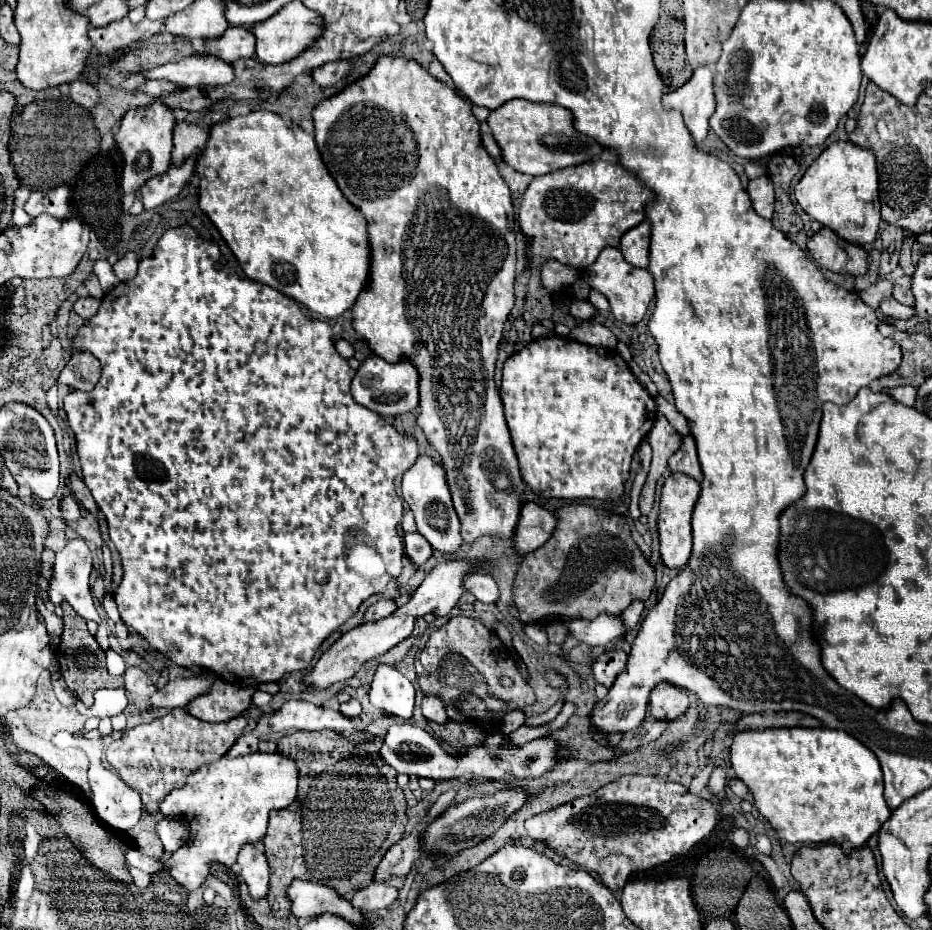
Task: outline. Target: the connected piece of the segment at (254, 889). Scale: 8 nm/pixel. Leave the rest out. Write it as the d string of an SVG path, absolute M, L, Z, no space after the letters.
M244 846L238 854L238 864L242 868L242 878L248 886L248 892L254 900L262 900L266 898L266 892L268 892L268 878L270 878L270 872L268 872L268 862L266 862L266 856L262 852L260 846Z

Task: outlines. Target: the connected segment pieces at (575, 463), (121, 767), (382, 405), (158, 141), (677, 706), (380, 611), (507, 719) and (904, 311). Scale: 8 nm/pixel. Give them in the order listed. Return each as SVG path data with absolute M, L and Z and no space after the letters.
M538 338L504 364L500 398L520 460L524 482L542 498L612 500L624 492L632 454L650 432L656 418L654 398L638 384L622 356L608 348L580 344L572 338Z
M174 708L170 714L156 718L150 724L140 724L122 732L118 740L108 744L106 760L118 772L122 782L140 794L144 810L154 814L160 812L160 802L170 790L186 784L190 772L206 762L222 758L244 734L244 728L244 716L232 718L230 722L208 723L190 716L184 708Z
M368 356L352 380L352 396L356 402L380 416L398 416L418 408L418 372L410 362L390 364L380 356Z
M152 102L144 108L128 110L120 122L118 134L114 136L116 148L122 156L122 178L120 186L124 194L138 192L142 184L150 178L164 174L170 168L170 152L172 152L172 130L174 130L174 116L164 104Z
M662 682L650 694L650 714L656 720L676 720L688 710L688 694L680 688Z
M378 600L368 608L368 612L364 616L364 622L376 622L380 618L386 618L394 610L396 610L396 604L392 600Z
M510 712L510 714L506 714L504 718L502 718L502 724L500 724L500 730L502 732L514 732L514 730L518 730L520 726L522 726L522 722L524 722L524 712Z
M894 298L882 300L882 302L880 302L880 310L882 310L886 316L890 316L890 318L902 318L902 320L908 320L908 318L914 316L914 308L904 306L904 304L900 304L898 300L894 300Z

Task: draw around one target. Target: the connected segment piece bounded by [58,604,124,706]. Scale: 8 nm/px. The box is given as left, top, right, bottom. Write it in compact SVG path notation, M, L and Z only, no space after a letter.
M62 604L64 610L64 632L62 632L62 642L60 642L60 654L58 654L58 662L60 662L60 672L62 678L66 680L68 688L72 692L76 692L78 700L84 706L92 706L94 698L92 694L98 688L122 688L124 686L124 678L122 676L112 676L106 670L106 662L104 662L104 650L98 646L96 638L88 632L86 628L86 620L78 614L74 614L74 610L70 610L70 606Z

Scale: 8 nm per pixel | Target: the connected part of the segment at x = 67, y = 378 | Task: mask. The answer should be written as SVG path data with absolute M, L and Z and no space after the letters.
M76 352L70 362L66 364L66 368L60 374L60 384L66 384L74 390L82 390L82 392L90 392L98 378L100 378L100 362L94 354L90 352Z

